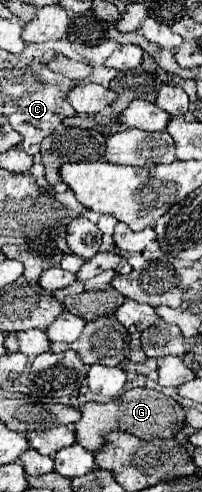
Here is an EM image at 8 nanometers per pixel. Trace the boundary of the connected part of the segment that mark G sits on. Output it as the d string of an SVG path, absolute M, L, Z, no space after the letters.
M133 388L105 404L85 402L81 406L81 420L75 424L75 438L77 438L75 442L95 452L103 446L103 434L113 430L129 432L141 440L171 438L183 428L183 418L185 418L185 408L171 396L165 396L163 392L149 390L149 388Z

